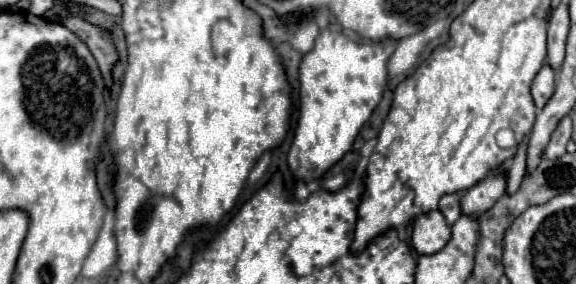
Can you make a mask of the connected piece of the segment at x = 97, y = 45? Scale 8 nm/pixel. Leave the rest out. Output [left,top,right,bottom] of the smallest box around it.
[64,16,118,86]

